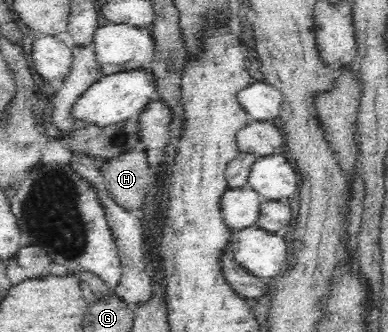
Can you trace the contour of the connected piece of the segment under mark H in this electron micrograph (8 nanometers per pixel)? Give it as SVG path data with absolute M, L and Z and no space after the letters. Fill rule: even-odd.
M132 150L130 152L104 160L99 172L105 180L105 190L108 191L110 199L126 209L128 212L138 213L145 204L147 193L152 188L150 182L150 164L144 150Z

